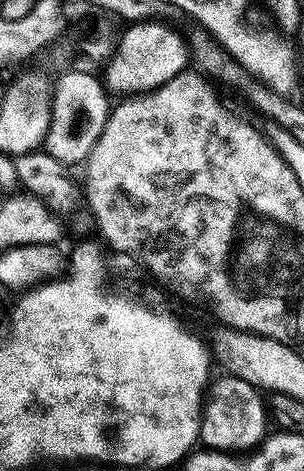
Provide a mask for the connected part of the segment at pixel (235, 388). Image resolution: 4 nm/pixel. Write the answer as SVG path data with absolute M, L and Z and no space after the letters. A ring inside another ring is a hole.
M223 374L218 380L219 377L210 385L203 405L199 431L202 447L213 452L250 453L263 443L269 432L269 408L264 393L255 385L230 374Z

